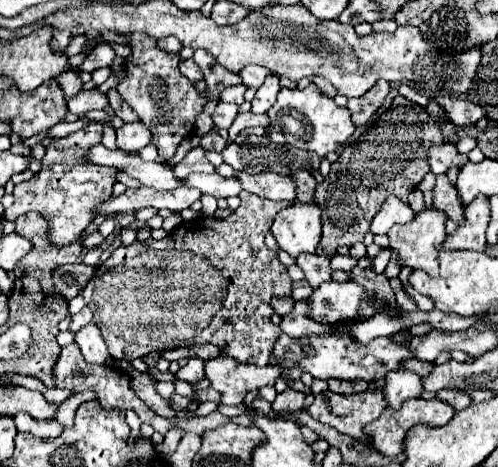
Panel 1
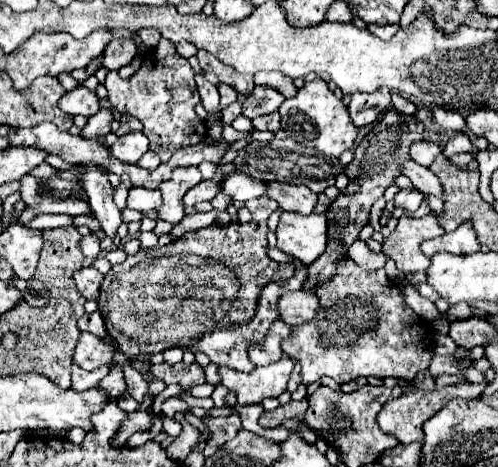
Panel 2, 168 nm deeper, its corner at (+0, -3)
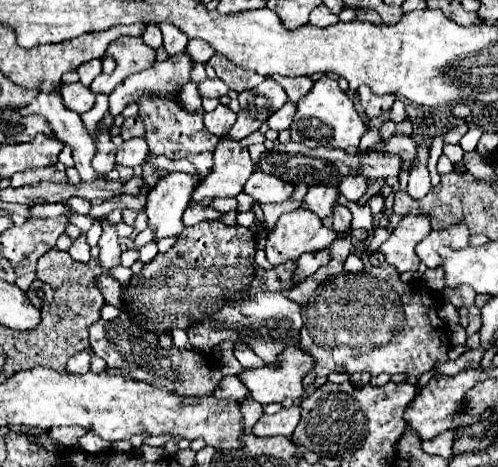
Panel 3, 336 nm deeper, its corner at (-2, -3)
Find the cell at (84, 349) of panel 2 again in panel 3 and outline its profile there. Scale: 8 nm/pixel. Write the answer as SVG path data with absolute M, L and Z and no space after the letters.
M83 350L79 354L75 354L69 362L67 362L67 372L77 372L77 374L83 374L83 372L89 372L89 350Z

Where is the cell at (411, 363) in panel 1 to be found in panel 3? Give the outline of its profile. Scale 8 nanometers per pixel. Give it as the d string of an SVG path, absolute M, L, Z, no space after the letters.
M469 306L469 328L467 328L467 336L479 332L481 328L481 310L477 306Z

